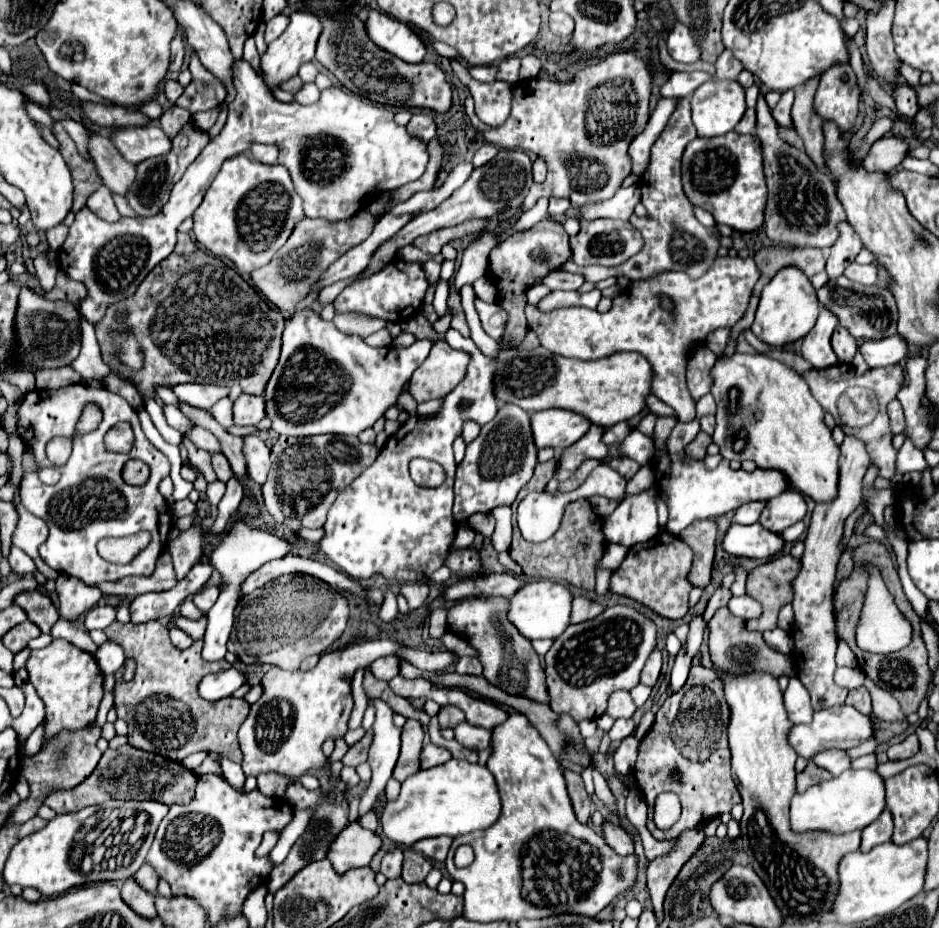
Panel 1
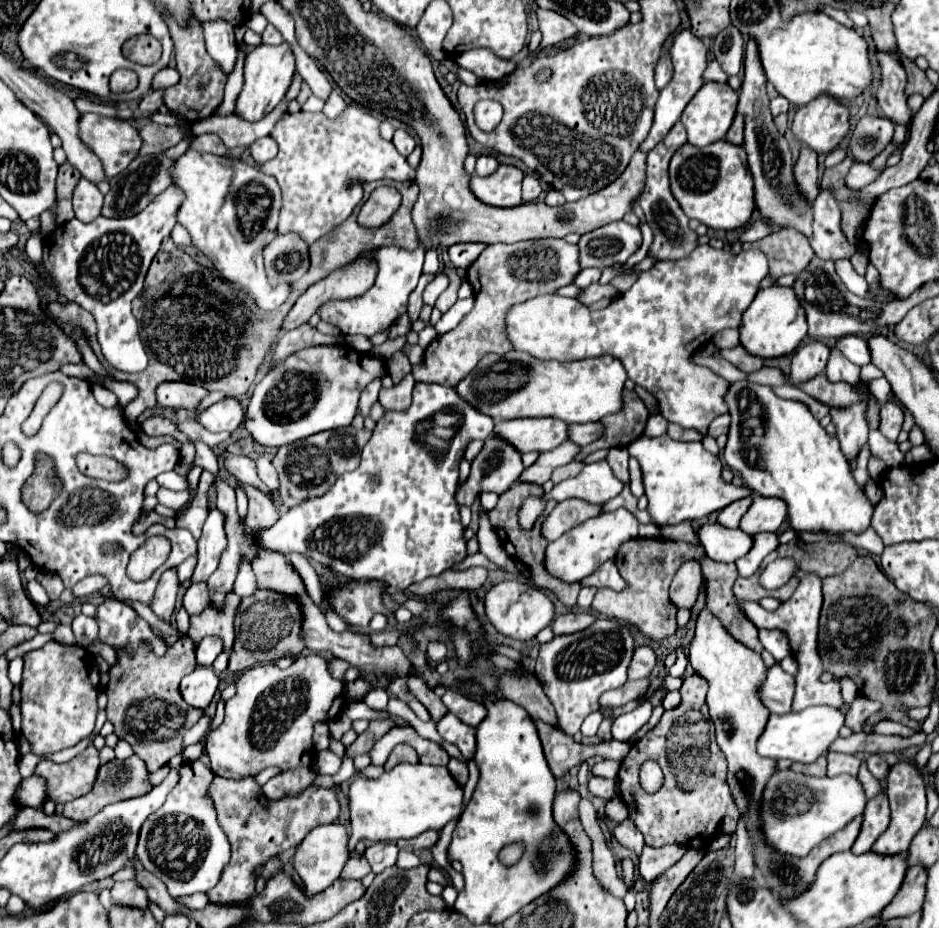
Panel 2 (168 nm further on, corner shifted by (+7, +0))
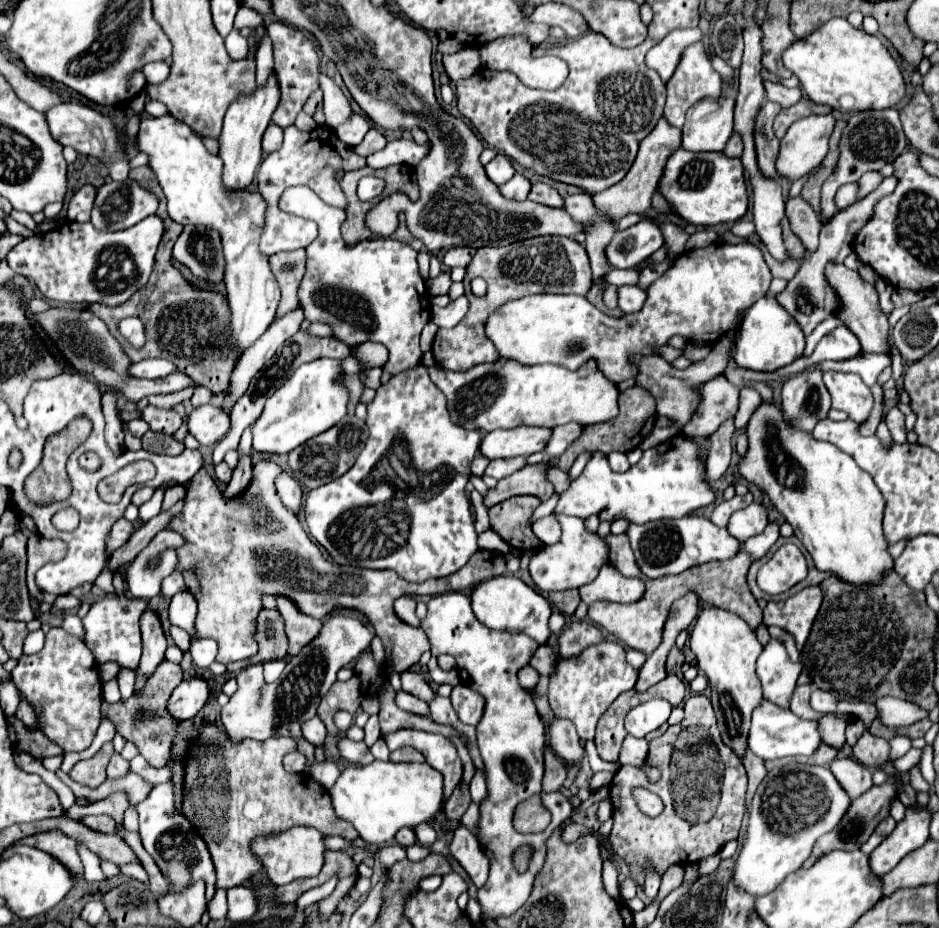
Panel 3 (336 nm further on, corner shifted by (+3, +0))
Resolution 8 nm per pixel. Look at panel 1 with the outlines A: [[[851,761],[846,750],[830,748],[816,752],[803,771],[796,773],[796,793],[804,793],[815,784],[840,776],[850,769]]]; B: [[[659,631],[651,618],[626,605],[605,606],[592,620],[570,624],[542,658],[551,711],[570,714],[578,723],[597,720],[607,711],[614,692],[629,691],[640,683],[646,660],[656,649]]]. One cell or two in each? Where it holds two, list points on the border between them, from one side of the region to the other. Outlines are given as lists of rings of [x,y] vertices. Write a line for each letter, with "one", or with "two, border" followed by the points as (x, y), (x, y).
A: two, border (809, 761), (826, 769), (832, 776)
B: one

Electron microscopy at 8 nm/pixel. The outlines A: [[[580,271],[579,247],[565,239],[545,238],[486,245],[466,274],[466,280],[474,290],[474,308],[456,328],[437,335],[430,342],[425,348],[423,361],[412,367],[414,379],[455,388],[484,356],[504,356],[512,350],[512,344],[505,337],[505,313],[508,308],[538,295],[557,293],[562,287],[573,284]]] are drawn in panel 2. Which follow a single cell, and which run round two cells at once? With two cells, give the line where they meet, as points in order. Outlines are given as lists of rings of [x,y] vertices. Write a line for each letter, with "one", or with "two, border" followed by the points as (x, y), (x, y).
A: one

